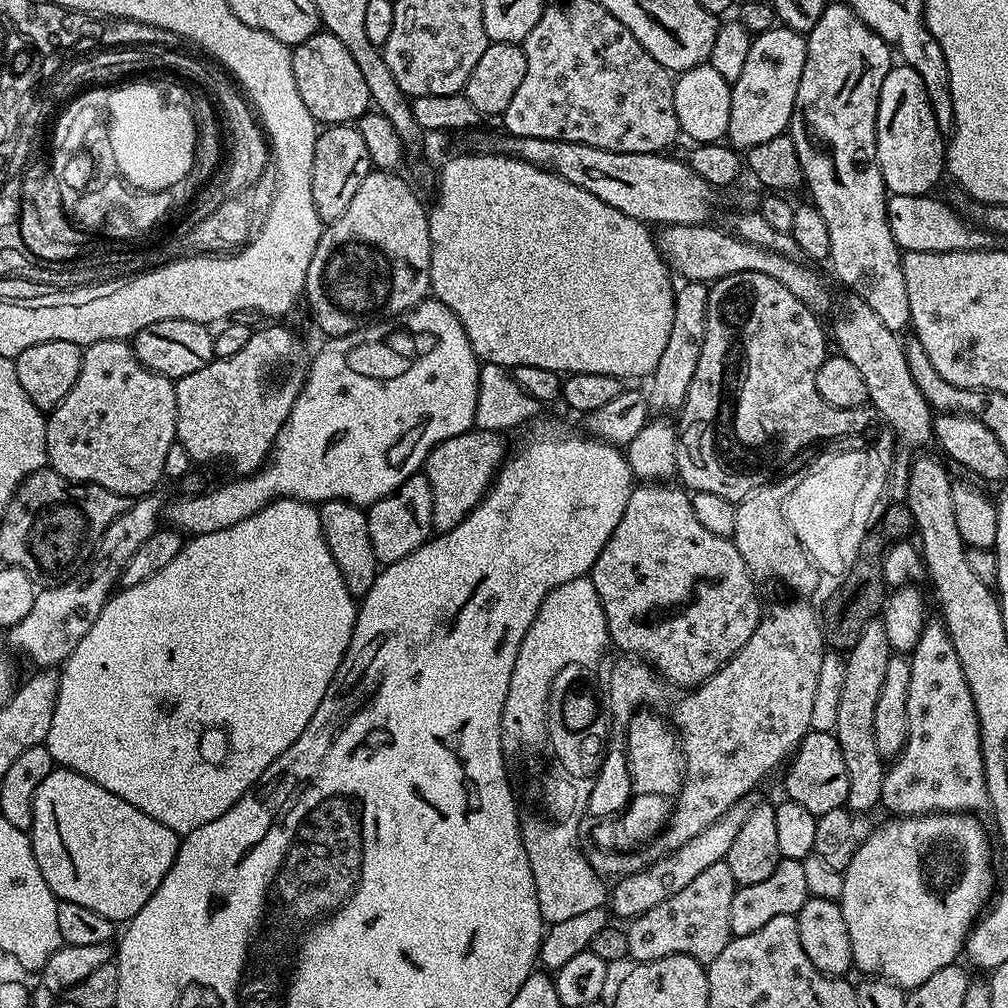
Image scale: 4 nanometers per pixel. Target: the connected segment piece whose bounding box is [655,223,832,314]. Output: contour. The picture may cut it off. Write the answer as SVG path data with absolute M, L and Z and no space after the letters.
M665 224L659 229L655 237L656 247L664 258L665 264L677 277L685 281L697 280L703 284L715 282L726 278L730 274L742 274L753 272L754 274L766 274L768 278L774 278L782 282L806 307L817 314L831 306L832 302L828 296L828 290L824 286L824 280L807 263L799 264L799 259L791 256L783 256L769 248L754 246L746 242L740 236L732 235L731 231L720 228L712 228L707 224Z

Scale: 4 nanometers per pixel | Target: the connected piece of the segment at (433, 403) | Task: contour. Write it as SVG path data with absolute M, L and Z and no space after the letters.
M425 298L420 304L414 305L411 310L404 312L401 316L395 317L388 329L376 328L371 332L368 326L357 327L355 332L349 336L334 336L325 339L324 345L316 352L316 357L311 357L306 368L304 385L278 434L278 438L272 444L272 450L268 454L259 470L251 474L241 475L236 480L228 480L225 484L220 484L217 488L202 490L197 494L184 494L181 500L176 500L167 505L166 520L171 527L181 534L189 537L201 536L202 534L214 534L214 530L226 530L226 526L234 526L246 518L250 518L258 510L262 510L267 504L274 500L303 500L306 504L319 506L328 500L345 500L351 504L370 506L382 498L386 498L391 492L396 492L406 482L406 478L417 475L427 465L428 456L439 444L446 442L446 438L454 438L458 434L469 431L473 427L475 420L476 403L479 400L479 374L481 361L476 359L474 350L470 346L470 338L466 338L466 330L462 322L441 300L435 298Z

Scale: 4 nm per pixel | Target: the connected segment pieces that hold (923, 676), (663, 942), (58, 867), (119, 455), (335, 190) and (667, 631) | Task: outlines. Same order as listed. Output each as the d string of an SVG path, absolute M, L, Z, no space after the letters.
M929 619L922 630L922 638L918 638L918 646L910 653L910 682L908 683L908 697L906 698L906 710L908 711L908 740L904 744L904 750L895 757L896 764L884 773L884 785L882 786L882 804L888 807L892 814L923 814L925 812L967 812L980 814L980 811L989 807L988 791L986 790L986 778L984 777L984 759L982 758L982 746L980 745L980 723L974 706L974 698L968 689L966 678L962 674L962 666L958 662L958 654L954 650L948 631L939 619Z
M728 861L714 862L714 866L702 870L702 874L678 890L678 894L666 898L666 902L658 902L658 906L630 921L626 928L629 957L636 962L667 956L689 956L705 966L714 962L714 958L726 950L733 937L730 930L730 902L734 902L737 887Z
M59 766L42 778L42 786L38 786L34 794L30 835L38 870L42 870L42 878L46 878L46 886L50 886L57 901L86 906L86 910L94 910L114 922L132 920L134 914L150 902L154 890L162 886L162 878L166 878L170 866L174 866L181 841L174 830L162 826L162 822L154 822L154 818L130 806L130 802L118 798L118 794L110 794L110 790L102 790L98 782L90 782L90 778Z
M103 340L102 342L94 342L93 344L87 345L83 349L84 357L82 358L82 366L78 370L78 378L74 382L74 386L70 390L70 394L66 394L66 398L62 398L62 402L54 409L51 409L46 416L46 450L48 451L48 464L52 471L62 474L68 480L74 480L77 484L97 484L102 486L106 490L116 492L119 496L127 496L129 498L139 498L141 496L147 496L153 491L152 488L159 480L165 479L164 467L166 466L166 453L169 452L170 446L177 443L176 439L176 386L173 381L169 380L167 376L160 376L157 372L151 372L149 368L145 368L142 362L138 362L136 355L132 353L132 345L128 340Z
M334 124L325 127L316 137L314 146L314 210L325 225L334 223L350 207L362 178L373 171L371 150L362 134L352 124Z
M640 482L633 487L630 502L626 502L626 510L622 510L622 518L618 522L618 526L614 526L606 546L602 546L602 550L592 567L590 579L594 590L598 590L602 610L606 614L609 641L615 647L617 644L621 648L619 650L621 653L643 658L669 685L675 686L677 684L678 687L684 688L680 690L691 690L710 679L719 668L723 668L721 660L724 660L725 656L731 655L735 648L744 643L748 633L755 632L754 625L757 623L756 602L752 598L752 588L748 582L748 577L745 575L745 563L742 554L738 552L733 541L727 536L710 534L710 530L706 530L706 526L702 526L702 522L698 522L697 516L694 515L691 495L683 487L671 488L672 486L668 482Z

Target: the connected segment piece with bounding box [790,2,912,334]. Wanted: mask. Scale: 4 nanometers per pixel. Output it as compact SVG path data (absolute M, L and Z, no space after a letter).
M830 2L826 6L826 10L822 14L822 18L818 18L818 22L814 22L814 30L810 30L806 34L808 41L808 49L806 50L806 66L802 66L802 82L798 82L798 98L794 102L794 114L792 115L792 123L790 125L790 135L794 142L794 150L798 150L798 162L802 162L802 170L804 171L804 184L810 195L811 203L816 205L817 210L822 214L822 218L826 218L826 226L830 229L830 254L828 260L832 264L832 272L845 284L846 287L852 288L851 295L857 300L861 300L866 306L870 306L870 310L874 310L874 314L878 314L878 318L882 318L882 322L886 322L886 326L890 326L890 330L897 334L903 333L903 328L907 329L912 323L910 318L910 298L906 298L906 278L902 274L902 249L894 242L894 234L890 234L890 226L888 225L888 198L889 191L884 187L884 179L882 178L882 170L878 166L878 158L876 157L876 111L878 110L878 98L882 90L882 82L886 78L886 74L894 66L893 49L880 37L874 30L870 30L870 26L866 26L866 22L862 22L862 18L858 18L858 14L854 14L854 10L850 10L850 6L846 6L842 2Z

